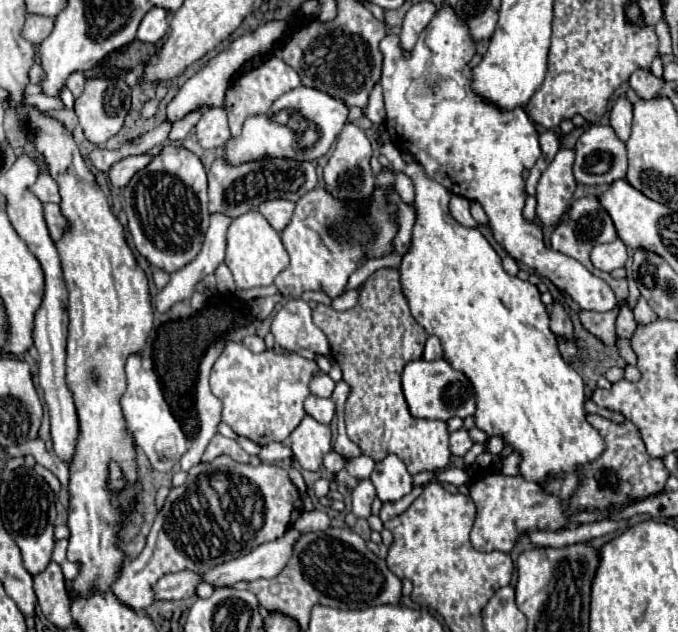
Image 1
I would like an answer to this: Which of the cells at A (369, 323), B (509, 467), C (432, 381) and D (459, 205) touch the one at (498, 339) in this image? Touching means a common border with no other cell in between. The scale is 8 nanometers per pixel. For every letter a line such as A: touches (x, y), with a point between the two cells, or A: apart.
A: touches (408, 305)
B: touches (521, 459)
C: touches (467, 378)
D: touches (455, 218)

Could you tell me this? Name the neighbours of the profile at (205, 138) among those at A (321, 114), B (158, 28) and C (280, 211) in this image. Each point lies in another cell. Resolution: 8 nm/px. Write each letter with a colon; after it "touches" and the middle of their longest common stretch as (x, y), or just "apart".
A: touches (226, 142)
B: apart
C: apart

